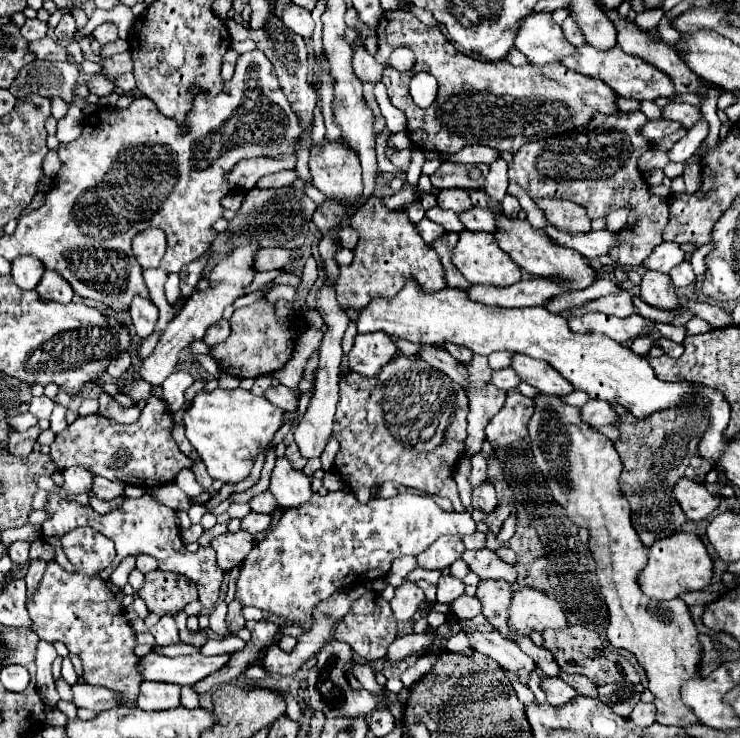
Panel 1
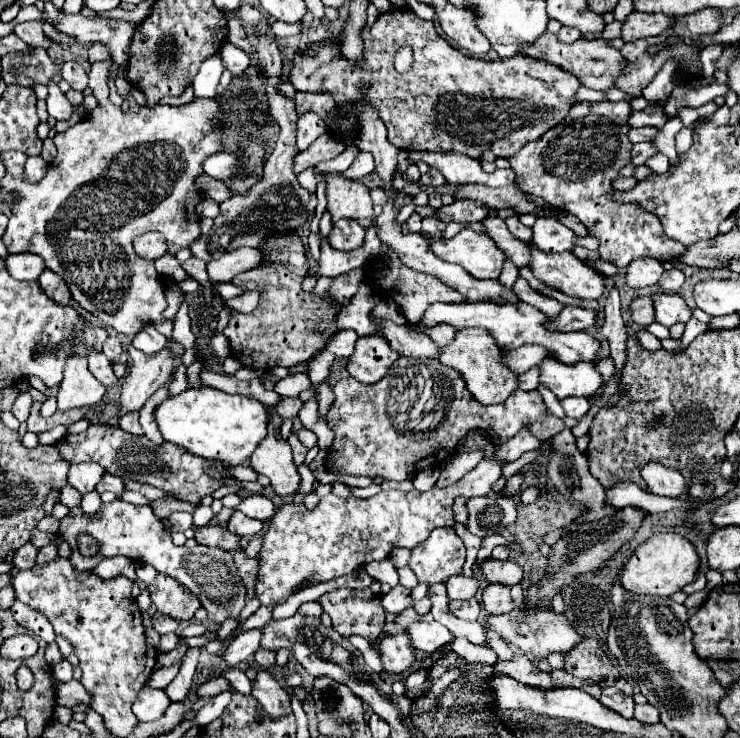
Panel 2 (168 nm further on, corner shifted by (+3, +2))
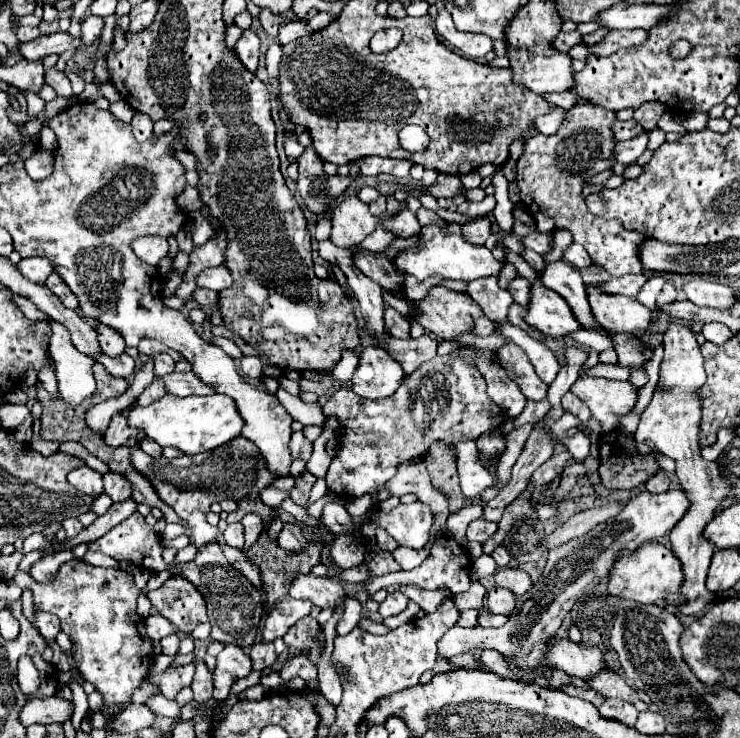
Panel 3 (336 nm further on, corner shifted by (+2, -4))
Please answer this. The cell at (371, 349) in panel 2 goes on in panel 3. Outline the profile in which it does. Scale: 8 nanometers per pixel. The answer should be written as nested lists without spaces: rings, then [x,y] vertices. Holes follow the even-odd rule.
[[[380,346],[364,348],[352,378],[352,390],[368,400],[390,398],[402,382],[402,366]]]

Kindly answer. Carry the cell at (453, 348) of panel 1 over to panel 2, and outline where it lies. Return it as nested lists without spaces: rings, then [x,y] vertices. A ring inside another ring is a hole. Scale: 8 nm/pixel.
[[[438,324],[437,328],[425,330],[425,334],[429,334],[439,346],[447,346],[447,344],[451,344],[455,338],[455,333],[455,329],[448,324]]]

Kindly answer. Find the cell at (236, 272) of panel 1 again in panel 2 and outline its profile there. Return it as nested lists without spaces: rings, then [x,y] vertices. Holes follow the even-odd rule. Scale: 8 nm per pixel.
[[[129,346],[129,360],[129,374],[121,386],[119,414],[139,410],[155,390],[171,380],[173,370],[179,366],[179,358],[173,356],[169,346],[153,356],[147,356],[141,350]]]

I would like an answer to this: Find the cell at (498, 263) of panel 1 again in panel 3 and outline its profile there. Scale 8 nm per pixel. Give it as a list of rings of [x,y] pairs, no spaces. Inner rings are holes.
[[[446,222],[444,226],[438,226],[438,224],[424,226],[418,232],[418,238],[420,240],[416,246],[402,250],[402,254],[394,258],[396,268],[404,274],[412,274],[418,282],[422,282],[428,276],[444,276],[452,280],[470,282],[470,280],[498,274],[502,270],[502,264],[492,256],[492,252],[486,246],[474,246],[464,240],[462,226],[456,222]]]

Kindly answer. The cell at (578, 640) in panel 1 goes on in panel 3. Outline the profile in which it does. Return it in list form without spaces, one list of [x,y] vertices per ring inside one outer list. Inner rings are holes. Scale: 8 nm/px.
[[[602,670],[600,674],[596,674],[588,686],[592,686],[594,690],[598,690],[600,694],[604,694],[606,698],[620,698],[620,700],[628,700],[632,702],[638,710],[648,710],[648,704],[644,704],[640,698],[638,698],[638,692],[634,692],[616,672],[612,670]]]

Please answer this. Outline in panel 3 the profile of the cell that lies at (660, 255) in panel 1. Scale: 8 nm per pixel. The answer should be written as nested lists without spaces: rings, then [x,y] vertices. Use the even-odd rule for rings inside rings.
[[[626,274],[626,276],[610,276],[600,288],[606,294],[622,294],[622,296],[638,296],[640,288],[644,286],[646,276],[644,274]]]

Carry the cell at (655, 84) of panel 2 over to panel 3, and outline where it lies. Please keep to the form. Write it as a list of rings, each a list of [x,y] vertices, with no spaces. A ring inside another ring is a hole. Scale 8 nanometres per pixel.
[[[646,102],[644,106],[640,106],[640,108],[634,112],[632,118],[634,118],[646,132],[650,132],[650,130],[656,128],[656,122],[658,122],[660,116],[666,114],[666,112],[668,112],[666,106],[660,104],[660,102]]]

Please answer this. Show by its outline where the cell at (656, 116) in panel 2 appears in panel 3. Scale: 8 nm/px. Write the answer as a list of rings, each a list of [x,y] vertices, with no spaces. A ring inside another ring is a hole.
[[[614,120],[614,140],[616,142],[622,142],[622,140],[630,140],[634,136],[638,136],[640,132],[644,132],[644,128],[640,128],[634,120],[628,120],[628,122],[620,122],[620,120]]]

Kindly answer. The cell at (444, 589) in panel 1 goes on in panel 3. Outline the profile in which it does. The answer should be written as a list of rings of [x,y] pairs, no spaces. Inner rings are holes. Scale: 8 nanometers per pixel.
[[[474,582],[474,584],[470,584],[470,588],[466,592],[454,596],[454,604],[458,606],[460,612],[470,610],[470,608],[480,610],[484,606],[484,596],[486,596],[486,588],[480,582]]]

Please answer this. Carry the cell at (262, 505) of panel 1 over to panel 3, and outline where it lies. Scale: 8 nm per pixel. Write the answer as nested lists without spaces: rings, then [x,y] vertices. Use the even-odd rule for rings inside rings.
[[[246,514],[242,518],[242,526],[244,526],[244,538],[246,538],[246,544],[244,544],[244,550],[248,550],[262,534],[262,518],[258,514]]]

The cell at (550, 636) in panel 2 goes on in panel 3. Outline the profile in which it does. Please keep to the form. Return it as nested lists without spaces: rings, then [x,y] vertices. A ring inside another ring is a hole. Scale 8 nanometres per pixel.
[[[558,638],[550,642],[544,660],[550,662],[550,666],[564,670],[568,676],[580,680],[590,680],[594,674],[606,668],[604,656],[598,646],[574,644],[570,640],[558,640]]]

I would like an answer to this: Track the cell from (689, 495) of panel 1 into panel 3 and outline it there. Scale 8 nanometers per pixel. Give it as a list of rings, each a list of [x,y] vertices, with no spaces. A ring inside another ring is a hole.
[[[658,472],[644,486],[646,486],[648,492],[666,492],[670,488],[670,478],[668,478],[668,474]]]

